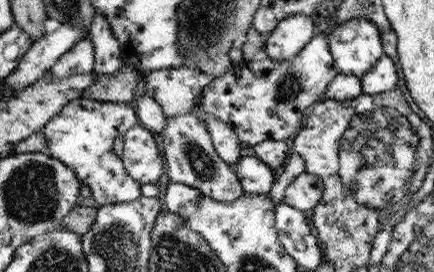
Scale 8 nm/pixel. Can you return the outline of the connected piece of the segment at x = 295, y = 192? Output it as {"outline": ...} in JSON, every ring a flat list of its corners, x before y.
{"outline":[[303,172,285,188,284,200,295,209,315,209,323,197,324,180,320,176]]}

